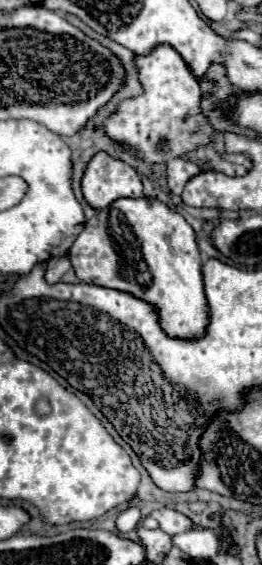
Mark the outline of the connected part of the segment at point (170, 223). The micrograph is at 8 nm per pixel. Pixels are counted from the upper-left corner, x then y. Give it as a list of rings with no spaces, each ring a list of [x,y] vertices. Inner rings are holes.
[[[151,197],[115,199],[85,223],[85,229],[69,249],[69,257],[81,281],[129,291],[153,303],[167,335],[193,339],[205,333],[209,311],[195,233],[183,215],[169,209],[163,201]]]

